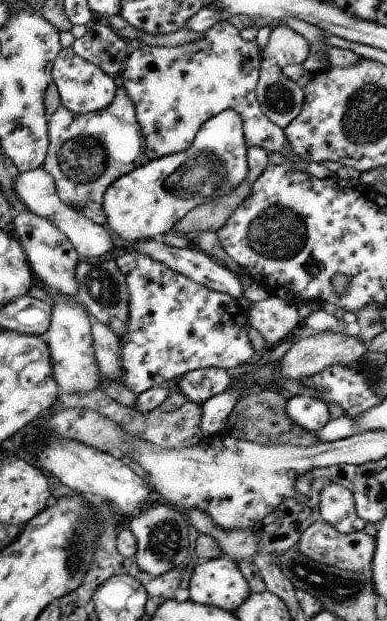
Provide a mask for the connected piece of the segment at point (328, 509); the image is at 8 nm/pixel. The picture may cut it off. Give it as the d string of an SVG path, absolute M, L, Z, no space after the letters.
M325 484L319 492L320 520L339 533L362 531L366 523L358 516L352 493L340 485Z

